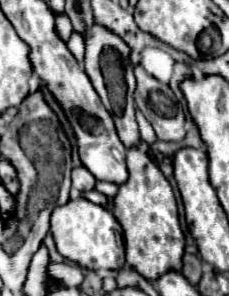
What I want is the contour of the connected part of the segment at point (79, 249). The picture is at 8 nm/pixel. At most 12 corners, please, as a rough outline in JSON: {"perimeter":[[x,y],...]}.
{"perimeter":[[101,205],[51,213],[57,251],[83,269],[125,265],[123,229]]}

